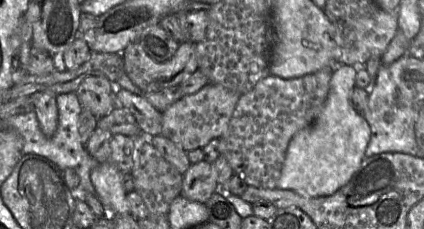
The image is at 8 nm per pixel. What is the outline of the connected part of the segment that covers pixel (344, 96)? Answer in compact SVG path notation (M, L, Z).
M335 65L325 105L317 119L292 137L277 183L277 189L291 190L303 197L330 196L346 185L360 168L371 138L363 114L353 105L358 67Z

